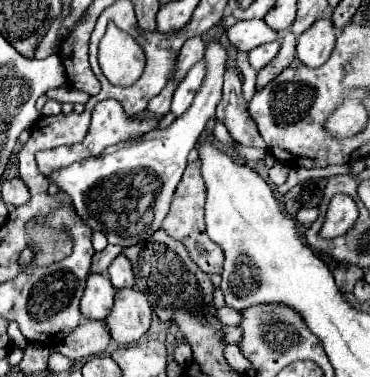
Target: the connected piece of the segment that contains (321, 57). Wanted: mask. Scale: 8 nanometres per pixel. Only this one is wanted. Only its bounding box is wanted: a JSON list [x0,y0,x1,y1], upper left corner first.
[296,18,334,68]

